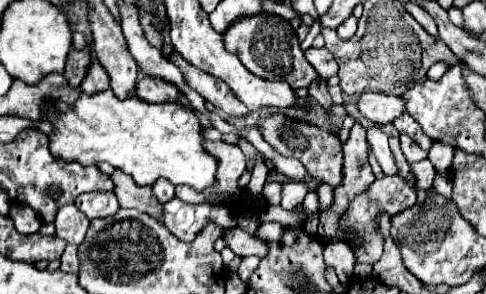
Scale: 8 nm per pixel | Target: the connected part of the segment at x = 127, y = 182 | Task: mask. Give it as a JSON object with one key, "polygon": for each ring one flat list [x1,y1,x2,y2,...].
{"polygon":[[116,170,112,174,112,178,114,178,114,184,116,184,114,194,120,202,120,208,136,208,136,210,150,214,158,222,162,222,164,206,154,198,152,186,138,186,134,182,134,178,122,174,122,170]]}

